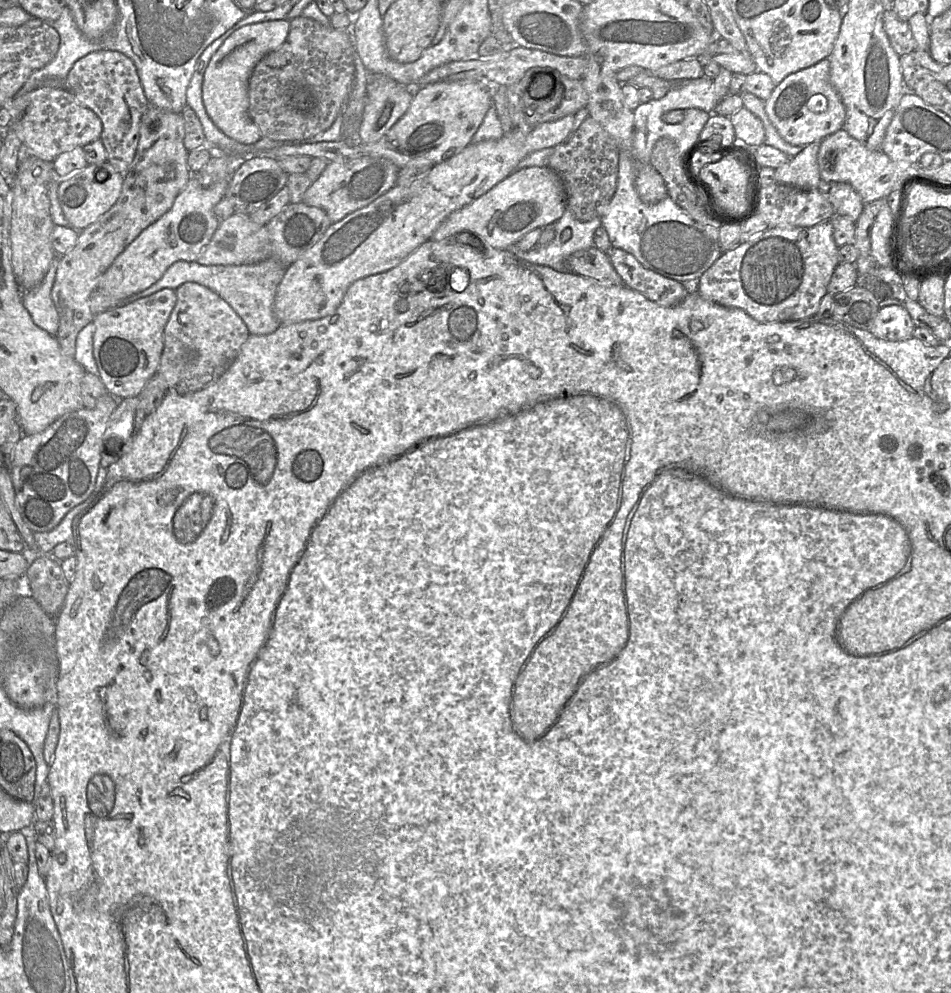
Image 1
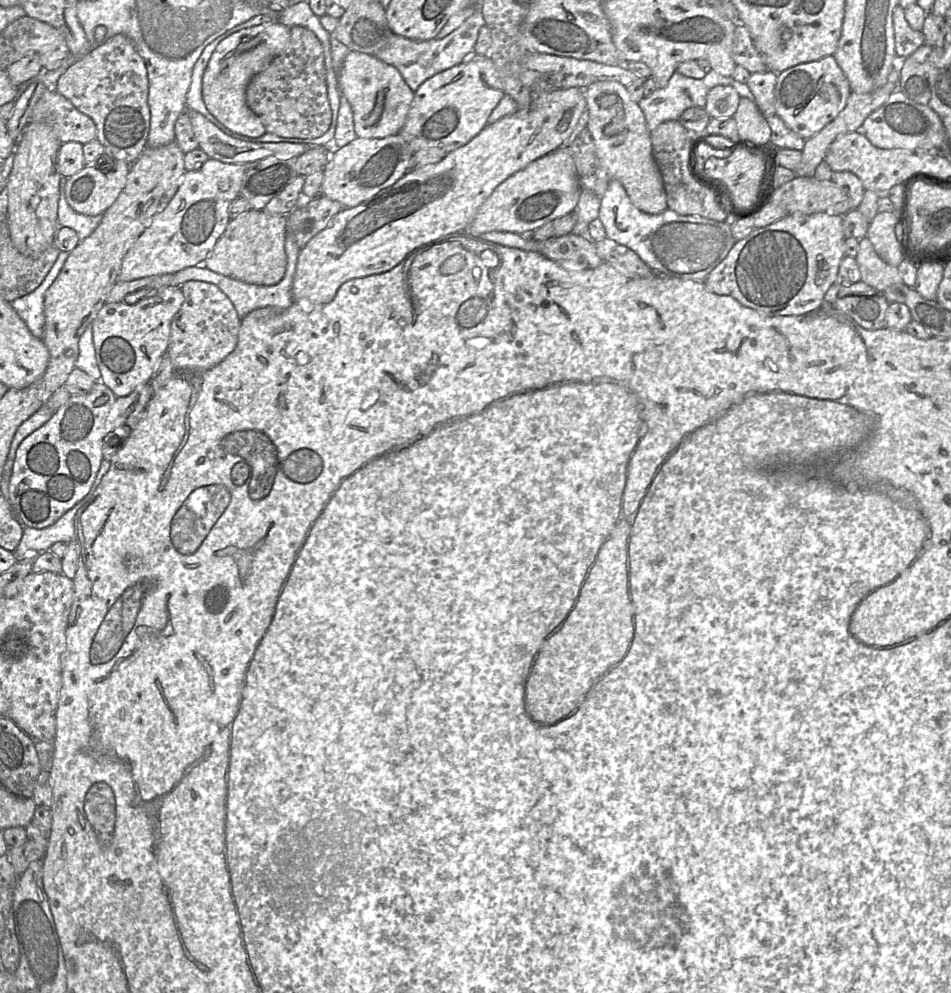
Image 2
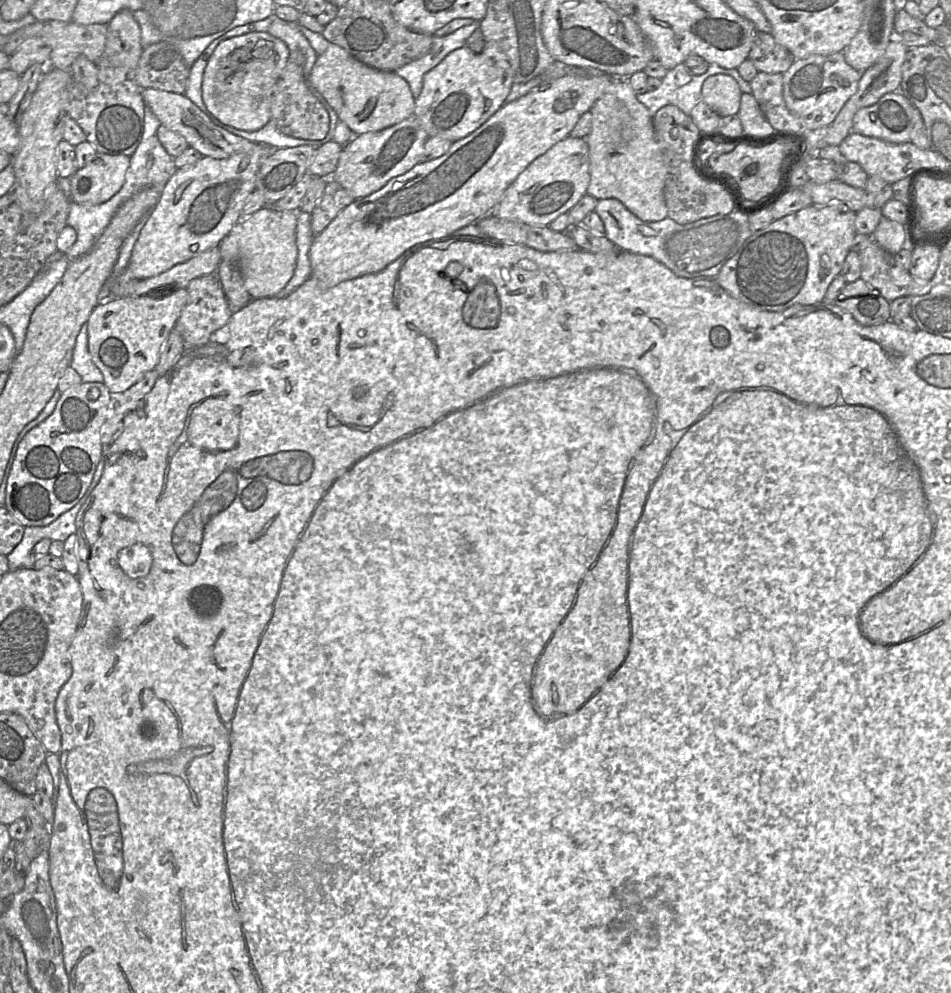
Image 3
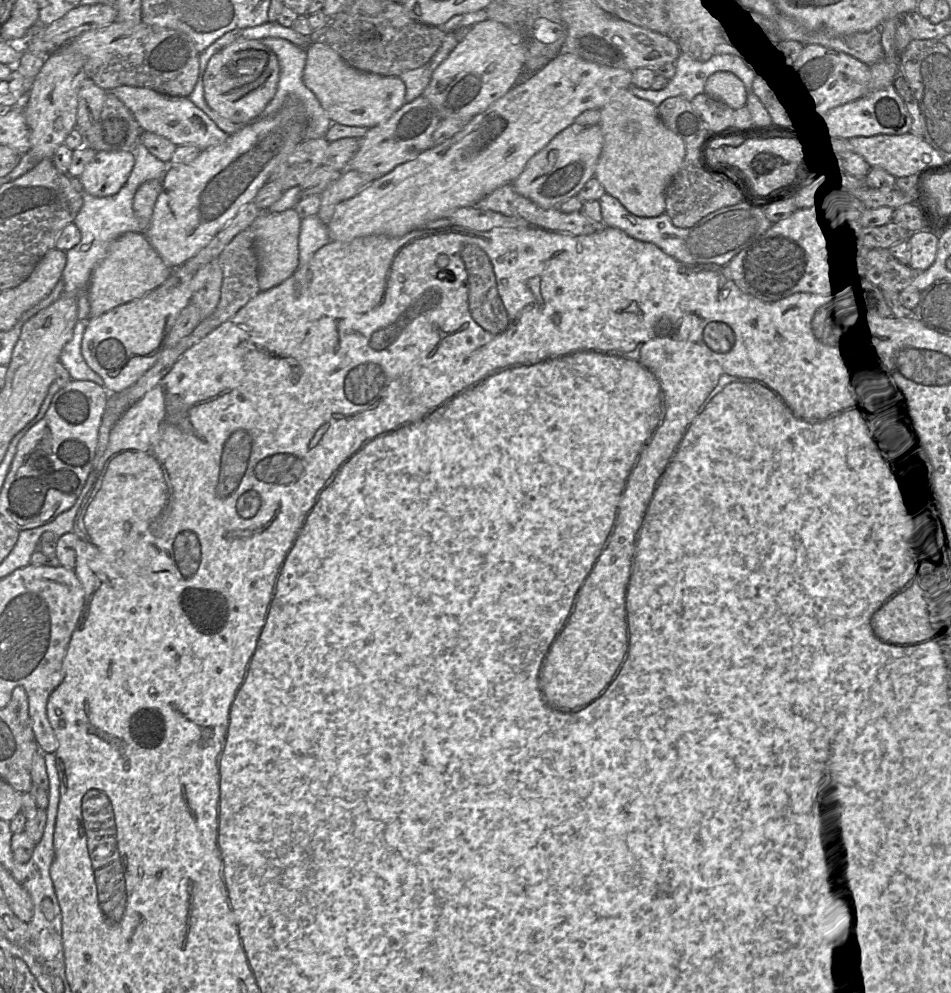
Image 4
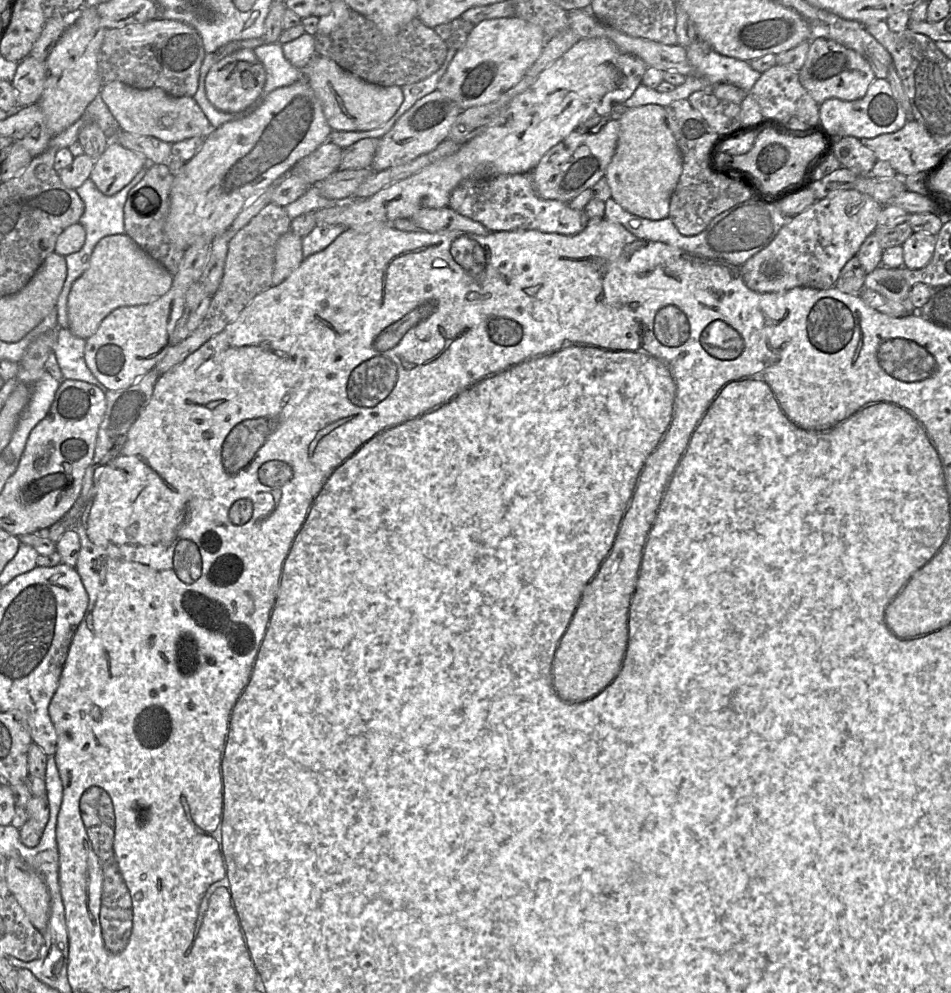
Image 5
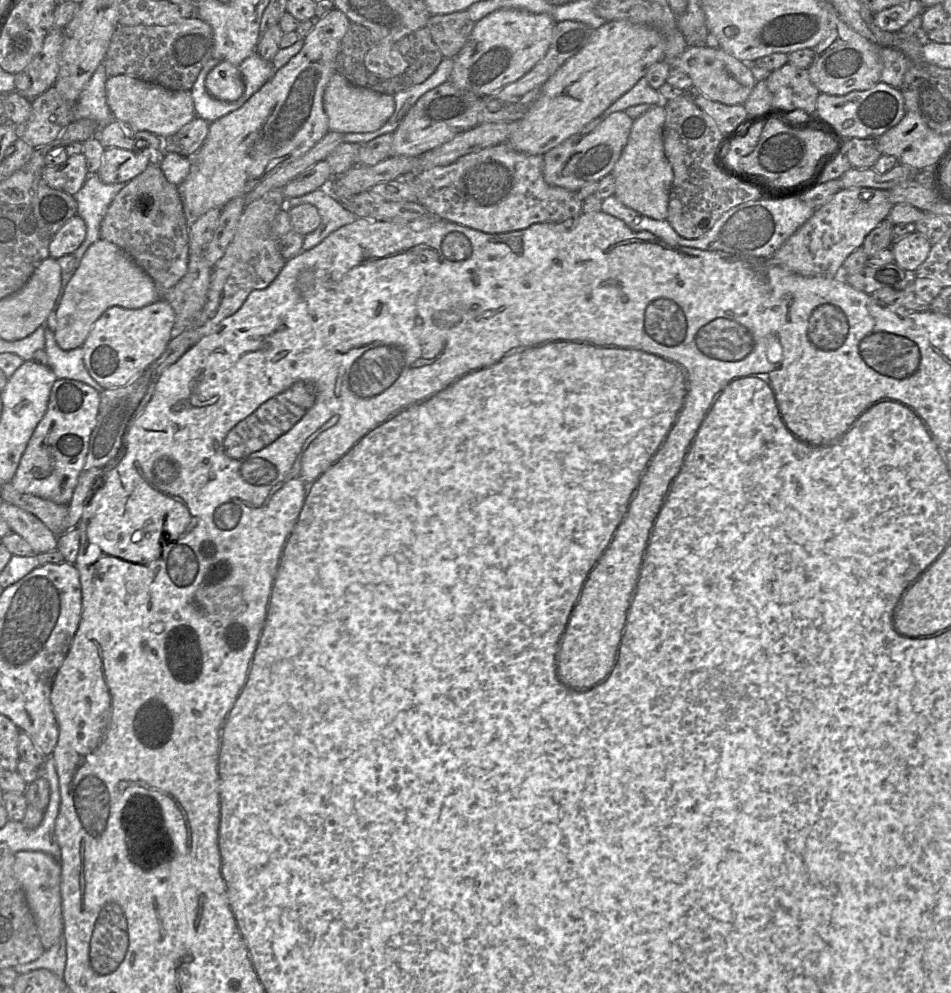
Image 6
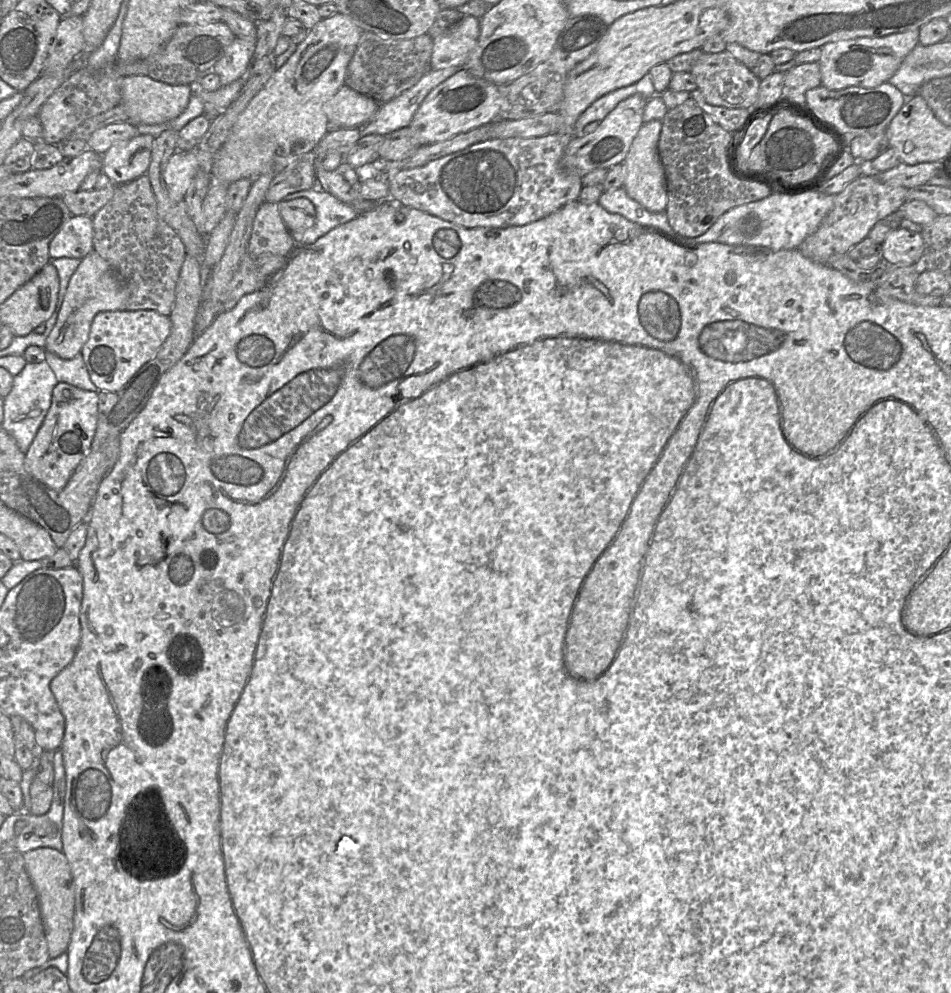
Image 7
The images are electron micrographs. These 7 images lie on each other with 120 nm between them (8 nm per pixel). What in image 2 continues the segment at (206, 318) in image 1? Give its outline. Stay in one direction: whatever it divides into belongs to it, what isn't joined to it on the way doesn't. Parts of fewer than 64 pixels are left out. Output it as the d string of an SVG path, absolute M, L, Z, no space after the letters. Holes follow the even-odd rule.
M190 280L180 286L183 302L170 325L166 356L175 372L210 369L236 347L241 319L228 297L214 284Z

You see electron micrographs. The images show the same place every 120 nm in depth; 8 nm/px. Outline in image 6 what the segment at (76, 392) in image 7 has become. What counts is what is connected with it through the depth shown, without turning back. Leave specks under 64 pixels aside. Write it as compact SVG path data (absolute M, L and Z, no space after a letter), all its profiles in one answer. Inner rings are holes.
M57 379L51 389L48 408L34 430L11 480L21 493L57 504L68 505L86 462L91 433L100 411L100 393L73 379Z

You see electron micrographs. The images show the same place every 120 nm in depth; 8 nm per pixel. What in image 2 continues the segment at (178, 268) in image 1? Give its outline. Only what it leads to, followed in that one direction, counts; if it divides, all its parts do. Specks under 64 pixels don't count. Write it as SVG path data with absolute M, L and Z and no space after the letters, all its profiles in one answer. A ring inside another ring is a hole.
M286 232L286 241L285 241L285 252L287 255L287 266L283 278L275 285L271 286L261 286L245 283L240 280L236 280L222 274L213 272L203 265L197 265L192 267L184 268L173 274L173 283L170 286L180 287L187 281L196 280L196 281L205 281L216 285L231 301L234 306L238 316L242 319L249 312L263 307L273 307L277 309L287 309L293 304L293 298L291 295L292 283L296 271L296 265L298 261L298 256L301 248L296 244L292 234Z

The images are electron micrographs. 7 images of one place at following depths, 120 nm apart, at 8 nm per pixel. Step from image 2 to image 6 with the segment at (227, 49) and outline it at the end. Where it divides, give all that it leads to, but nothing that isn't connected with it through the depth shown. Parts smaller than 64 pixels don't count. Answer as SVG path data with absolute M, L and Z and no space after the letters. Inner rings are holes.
M222 61L206 76L205 87L210 95L221 101L235 101L244 92L245 85L238 66Z

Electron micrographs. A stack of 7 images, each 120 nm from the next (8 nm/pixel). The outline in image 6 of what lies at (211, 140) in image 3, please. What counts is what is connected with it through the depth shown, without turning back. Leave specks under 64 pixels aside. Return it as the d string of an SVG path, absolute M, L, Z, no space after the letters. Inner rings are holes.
M128 75L109 77L105 88L107 104L114 119L161 139L175 134L197 116L190 91L169 90Z

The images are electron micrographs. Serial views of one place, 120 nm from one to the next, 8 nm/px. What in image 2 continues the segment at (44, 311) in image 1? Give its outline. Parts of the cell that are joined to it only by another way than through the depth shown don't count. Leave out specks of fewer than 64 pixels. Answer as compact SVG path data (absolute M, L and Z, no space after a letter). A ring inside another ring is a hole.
M60 252L43 282L31 293L16 298L11 303L13 309L26 323L31 333L42 339L44 334L44 297L45 293L60 273L69 253Z

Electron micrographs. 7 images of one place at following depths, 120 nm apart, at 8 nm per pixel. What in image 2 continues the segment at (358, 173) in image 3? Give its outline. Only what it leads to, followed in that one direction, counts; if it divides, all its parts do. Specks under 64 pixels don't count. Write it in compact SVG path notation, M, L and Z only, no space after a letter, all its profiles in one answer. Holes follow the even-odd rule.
M400 133L383 138L356 137L341 148L331 149L331 157L323 168L321 195L338 201L343 208L354 207L371 199L408 172L413 153Z

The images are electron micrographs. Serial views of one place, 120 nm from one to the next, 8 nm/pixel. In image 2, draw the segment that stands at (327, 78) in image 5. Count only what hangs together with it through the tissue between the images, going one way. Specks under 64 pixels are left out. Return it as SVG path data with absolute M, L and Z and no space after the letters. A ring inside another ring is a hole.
M350 50L339 72L341 94L349 101L357 137L383 138L396 134L405 123L414 91L394 66L373 55Z

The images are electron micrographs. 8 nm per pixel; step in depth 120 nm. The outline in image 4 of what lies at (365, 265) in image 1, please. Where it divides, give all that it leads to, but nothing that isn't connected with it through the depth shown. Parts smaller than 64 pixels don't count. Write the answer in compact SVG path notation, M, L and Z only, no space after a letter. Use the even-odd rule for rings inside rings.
M559 53L554 59L549 61L544 67L534 72L527 79L517 82L504 96L493 102L485 111L472 117L462 130L456 133L452 138L444 141L442 144L429 148L422 152L416 159L396 166L386 175L374 179L374 181L366 186L355 196L344 200L337 204L334 213L329 221L328 232L330 240L348 242L356 237L371 234L384 234L388 236L398 237L406 233L421 229L423 225L429 221L440 218L448 218L456 209L475 205L480 199L491 193L496 188L513 183L514 180L523 171L529 159L543 149L558 133L574 123L576 117L589 109L601 109L606 105L616 93L624 88L632 85L632 71L623 68L610 67L594 62L587 61L573 53Z

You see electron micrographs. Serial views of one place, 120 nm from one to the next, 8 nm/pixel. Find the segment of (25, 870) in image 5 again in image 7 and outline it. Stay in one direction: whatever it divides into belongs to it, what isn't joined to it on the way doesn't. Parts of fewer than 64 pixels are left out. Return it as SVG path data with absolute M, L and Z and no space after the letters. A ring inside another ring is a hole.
M41 847L23 854L25 868L36 890L49 957L56 958L67 952L73 930L74 892L73 877L68 860L62 851Z

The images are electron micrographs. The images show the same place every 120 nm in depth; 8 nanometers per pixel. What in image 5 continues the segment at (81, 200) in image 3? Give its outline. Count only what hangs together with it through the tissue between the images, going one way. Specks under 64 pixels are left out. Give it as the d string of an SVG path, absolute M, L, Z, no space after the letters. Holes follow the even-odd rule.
M110 141L94 163L90 179L105 195L114 195L125 187L149 162L147 158Z

